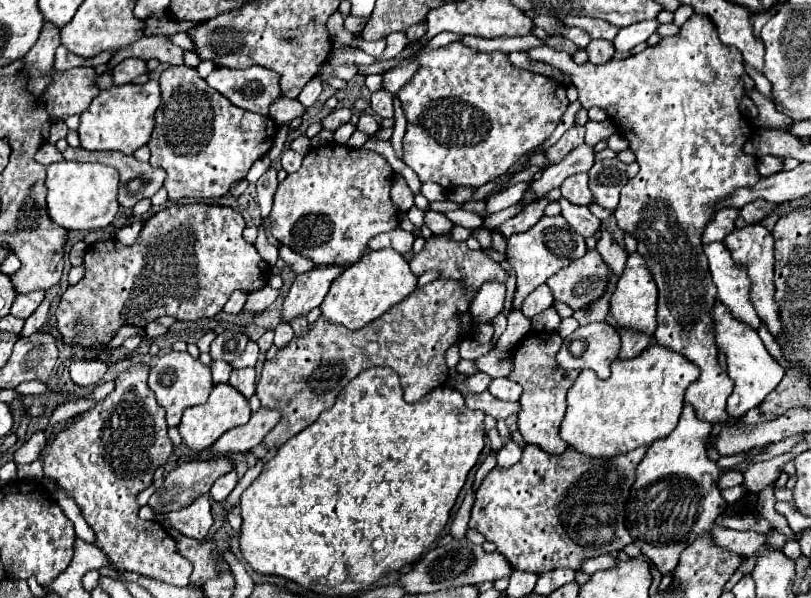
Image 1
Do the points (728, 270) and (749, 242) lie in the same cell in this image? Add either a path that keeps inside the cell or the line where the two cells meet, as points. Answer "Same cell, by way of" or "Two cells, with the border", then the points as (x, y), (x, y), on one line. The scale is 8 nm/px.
Two cells, with the border (723, 242), (731, 252), (734, 260), (744, 265), (751, 278), (750, 298), (761, 321)

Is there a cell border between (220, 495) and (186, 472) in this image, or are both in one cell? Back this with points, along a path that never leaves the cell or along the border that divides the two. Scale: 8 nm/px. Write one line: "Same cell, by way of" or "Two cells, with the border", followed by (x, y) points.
Two cells, with the border (209, 494), (209, 491), (211, 490), (213, 483), (215, 483), (215, 481), (219, 477), (227, 475), (227, 473), (230, 473), (231, 471), (235, 470)

